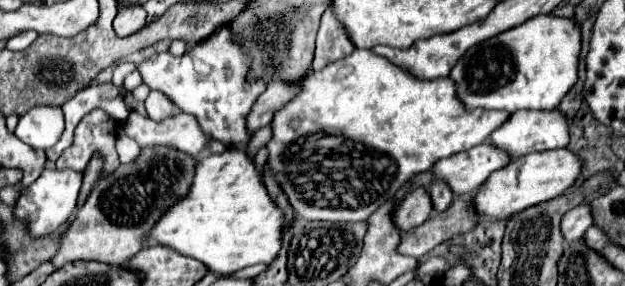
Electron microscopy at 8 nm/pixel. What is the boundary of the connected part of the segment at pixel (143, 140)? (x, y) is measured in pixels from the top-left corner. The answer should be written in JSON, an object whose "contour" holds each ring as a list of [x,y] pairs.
{"contour":[[[131,113],[123,123],[123,133],[135,139],[141,147],[165,145],[189,153],[195,159],[213,141],[213,137],[201,129],[195,115],[189,113],[177,113],[175,117],[167,117],[163,121]]]}

